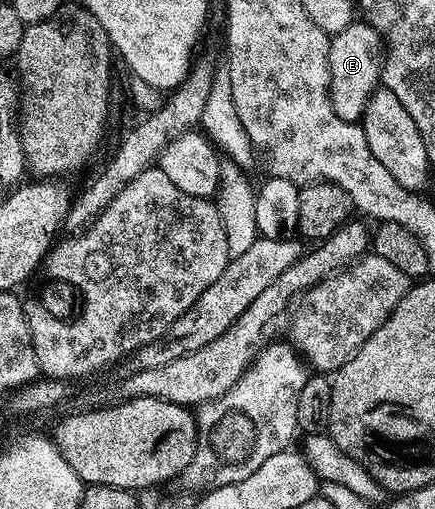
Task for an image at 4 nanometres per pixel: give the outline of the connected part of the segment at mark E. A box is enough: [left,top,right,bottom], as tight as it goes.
[327,20,381,123]

